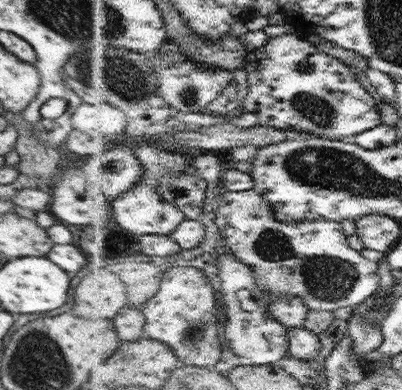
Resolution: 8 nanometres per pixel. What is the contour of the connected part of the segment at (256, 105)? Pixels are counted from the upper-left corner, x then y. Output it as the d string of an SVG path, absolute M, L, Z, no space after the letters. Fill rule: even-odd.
M297 33L274 37L265 47L250 52L247 61L250 92L244 106L247 112L256 114L261 125L286 130L304 130L318 136L334 136L349 140L384 125L380 102L358 81L358 70L346 65L338 57L318 51L318 47L310 38Z

